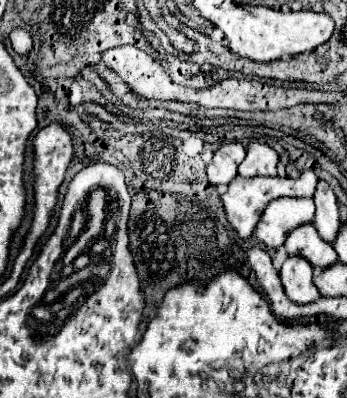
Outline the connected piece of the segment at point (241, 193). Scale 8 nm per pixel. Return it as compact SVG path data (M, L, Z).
M302 170L298 178L280 178L280 176L254 176L254 178L242 178L242 176L236 176L230 184L228 184L228 190L220 196L222 202L224 202L224 208L226 208L226 218L228 222L234 226L234 230L238 232L240 238L248 238L252 234L252 230L256 228L264 208L268 206L268 202L272 202L274 198L280 198L280 196L296 196L296 198L304 198L304 196L312 196L314 188L316 188L316 174L314 170Z

